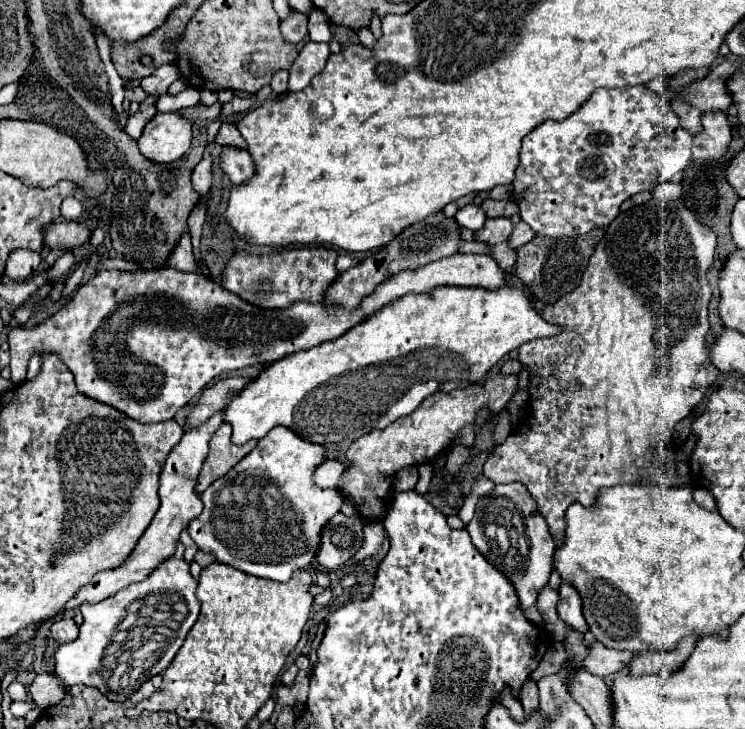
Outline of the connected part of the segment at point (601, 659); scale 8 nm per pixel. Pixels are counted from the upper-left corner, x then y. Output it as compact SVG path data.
M593 643L587 649L587 655L583 659L583 665L587 671L591 671L597 677L607 677L613 673L623 671L629 661L633 659L633 653L627 651L615 651L615 649L607 649L601 643Z

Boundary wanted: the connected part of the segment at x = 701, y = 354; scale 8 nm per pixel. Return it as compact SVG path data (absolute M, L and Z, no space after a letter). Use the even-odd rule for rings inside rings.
M653 199L645 205L637 205L627 213L621 213L615 223L611 223L589 259L589 265L583 273L583 279L579 287L567 295L563 295L557 303L545 305L541 311L541 317L557 327L563 327L559 335L553 335L549 339L535 339L519 347L519 361L527 365L530 370L529 381L529 414L527 420L521 422L517 428L517 435L509 435L501 445L495 447L495 451L489 455L489 459L483 465L483 473L487 479L495 483L511 483L511 481L521 481L533 499L539 503L539 511L545 517L549 531L555 539L555 543L561 543L563 539L563 515L567 507L573 501L579 501L581 505L589 507L593 503L593 497L599 487L611 487L619 483L637 483L639 479L653 479L657 485L683 485L689 483L689 479L683 479L677 475L676 450L674 442L675 425L691 413L691 409L705 397L707 387L711 387L719 375L717 367L711 365L707 359L707 331L709 331L709 321L707 321L707 307L711 299L711 289L707 285L707 267L713 263L713 253L715 253L715 233L705 227L703 223L697 221L697 217L683 205L683 203L667 203L661 199ZM667 445L667 452L661 451Z

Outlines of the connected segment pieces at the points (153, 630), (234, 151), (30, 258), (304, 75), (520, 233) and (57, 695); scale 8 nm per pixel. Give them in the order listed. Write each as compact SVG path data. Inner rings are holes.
M179 543L173 557L167 559L167 563L161 563L141 583L133 583L133 585L117 591L115 595L111 595L111 597L107 597L107 599L103 599L99 603L83 603L79 607L85 621L79 627L79 637L75 641L71 641L71 643L61 645L55 651L55 673L69 687L75 685L75 683L83 683L83 685L97 687L111 701L125 701L147 679L151 679L153 675L163 673L169 667L169 663L173 661L175 653L183 645L189 629L193 627L193 623L197 621L197 615L199 615L201 603L197 601L195 591L197 591L197 581L189 573L189 565L183 559L183 545ZM131 607L133 607L133 623L131 623L131 619L127 619L129 625L125 625L125 629L119 629L119 627L123 627L121 623L129 615Z
M223 145L221 147L221 155L219 155L219 169L235 183L243 183L247 179L251 179L253 175L253 159L245 149L239 147L229 147Z
M17 251L15 255L11 255L11 259L7 259L7 267L5 267L5 275L13 281L23 281L29 279L39 267L39 255L31 253L31 251Z
M307 41L305 47L299 51L299 57L295 59L293 67L289 69L289 91L303 91L311 83L311 79L323 69L327 57L327 43Z
M519 221L519 223L513 227L513 233L509 235L507 245L509 245L511 249L519 249L519 247L521 247L521 245L525 245L527 241L531 241L533 237L535 237L535 233L533 233L531 229L527 229L523 221Z
M41 673L41 675L37 675L35 681L29 687L29 695L35 699L35 703L41 709L57 705L65 697L65 691L67 689L63 689L61 681L53 673Z

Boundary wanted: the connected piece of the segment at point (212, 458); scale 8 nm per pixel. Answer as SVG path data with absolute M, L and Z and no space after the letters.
M223 423L215 431L215 435L211 439L211 451L209 451L207 463L203 463L203 471L199 473L199 481L197 481L197 491L199 493L203 493L219 477L229 473L229 469L233 469L259 443L257 439L251 439L245 445L239 447L231 441L231 435L233 435L231 423Z

